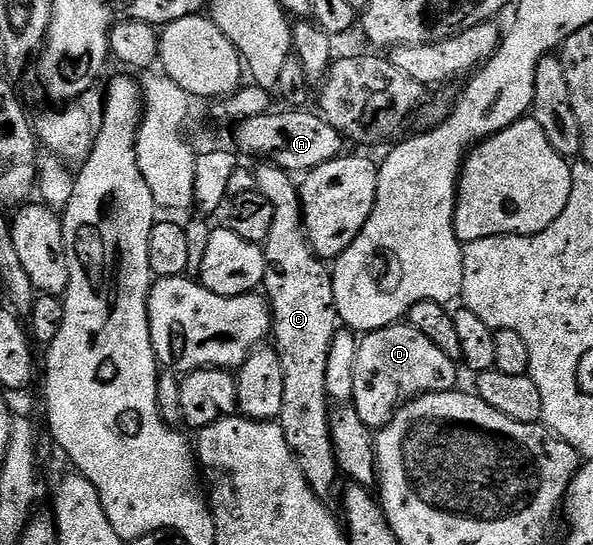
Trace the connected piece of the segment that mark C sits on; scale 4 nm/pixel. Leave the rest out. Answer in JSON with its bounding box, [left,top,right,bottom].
[255,162,341,500]

